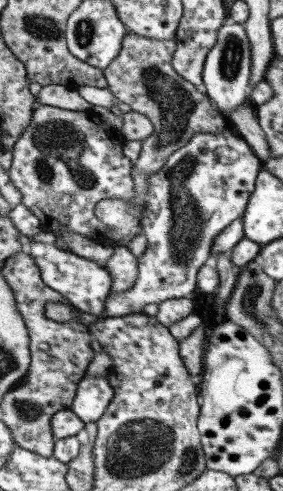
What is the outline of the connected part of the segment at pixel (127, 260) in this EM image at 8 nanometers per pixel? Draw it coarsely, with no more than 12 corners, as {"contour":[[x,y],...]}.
{"contour":[[114,246],[102,263],[110,293],[128,291],[137,277],[137,258]]}

